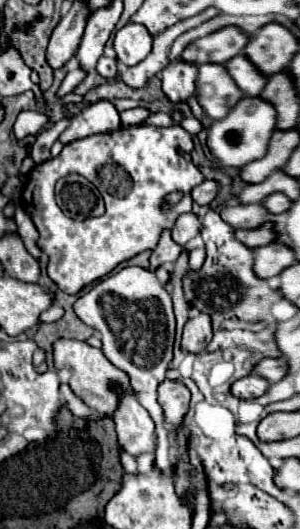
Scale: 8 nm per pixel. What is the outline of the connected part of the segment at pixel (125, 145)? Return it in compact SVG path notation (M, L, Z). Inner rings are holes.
M120 126L114 132L74 140L64 146L60 156L36 164L28 172L20 198L22 208L30 214L40 232L36 244L48 254L48 276L62 292L78 294L84 286L104 278L118 264L144 250L154 250L162 230L172 230L178 216L192 210L190 192L206 178L192 162L186 162L178 154L178 148L184 148L186 152L192 150L192 136L180 126ZM72 172L98 186L106 202L106 214L102 218L76 222L58 208L54 186ZM172 192L184 192L184 198L170 210L160 210L166 196Z

